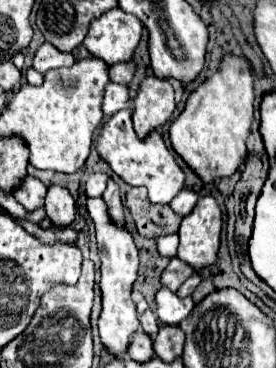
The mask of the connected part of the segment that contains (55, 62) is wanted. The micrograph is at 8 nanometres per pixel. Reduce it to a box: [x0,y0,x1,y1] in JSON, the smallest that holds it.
[32,42,76,74]

